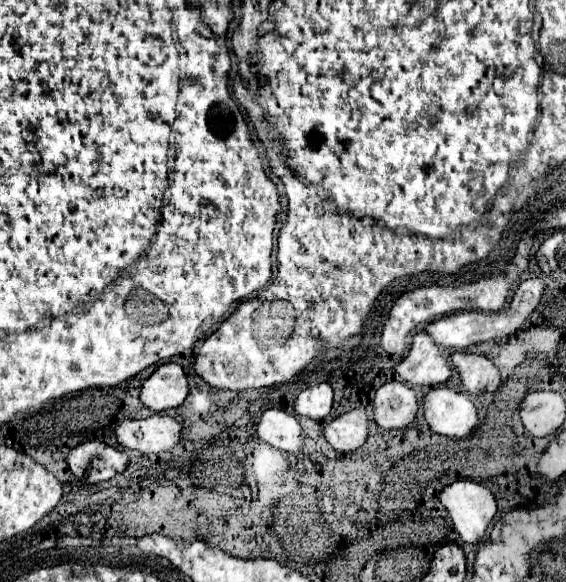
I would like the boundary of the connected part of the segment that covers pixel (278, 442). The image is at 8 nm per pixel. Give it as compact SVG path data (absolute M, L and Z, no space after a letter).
M271 408L261 416L257 434L263 442L285 452L297 452L305 442L297 418L277 408Z

